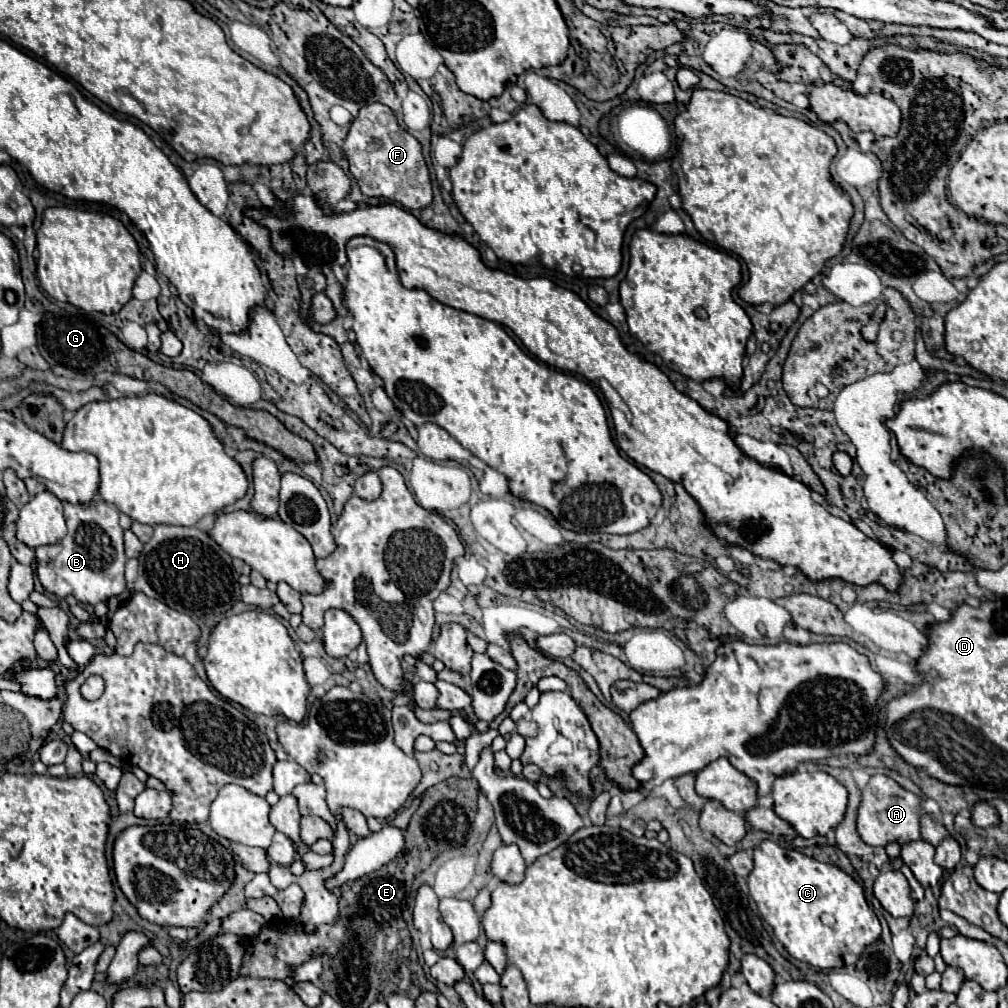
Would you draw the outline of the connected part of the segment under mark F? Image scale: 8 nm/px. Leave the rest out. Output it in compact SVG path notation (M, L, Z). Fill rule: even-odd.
M373 102L359 110L347 132L343 154L349 162L349 172L367 198L385 198L407 210L423 210L431 204L431 178L421 154L421 144L399 126L397 116L389 106Z

